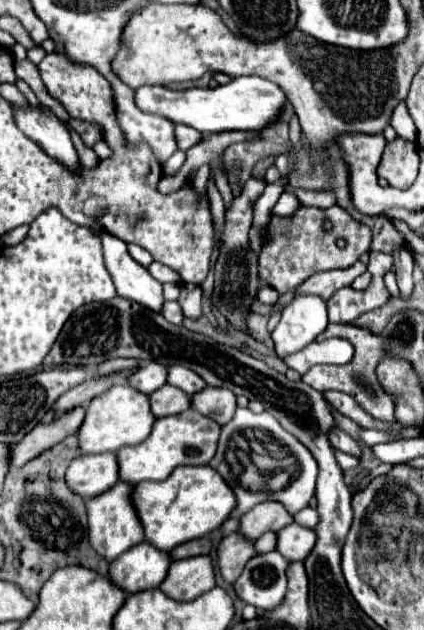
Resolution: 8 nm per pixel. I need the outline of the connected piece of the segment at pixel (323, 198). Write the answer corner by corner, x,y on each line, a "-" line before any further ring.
289,185
285,187
285,191
293,193
301,201
301,203
306,206
326,209
336,204
335,195
329,191
308,191
302,188
293,189

